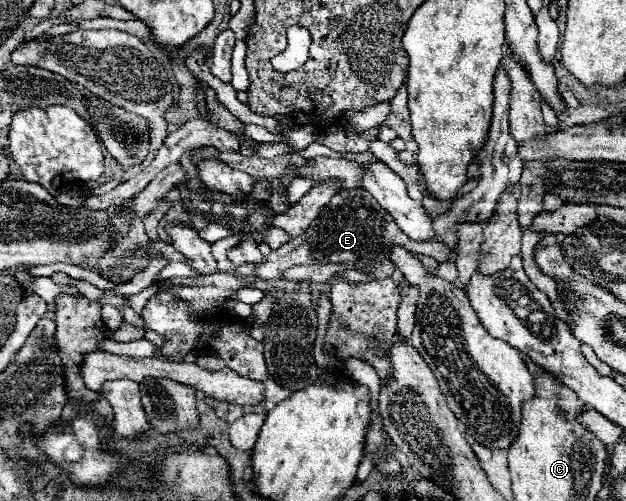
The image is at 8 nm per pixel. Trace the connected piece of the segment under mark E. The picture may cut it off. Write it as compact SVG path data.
M346 190L332 196L330 204L320 212L320 216L310 224L308 232L302 236L286 242L282 248L272 250L268 256L264 256L264 262L258 264L256 276L258 280L274 280L282 278L282 272L298 266L298 264L340 264L350 262L356 266L356 270L366 272L370 280L380 280L386 276L392 276L392 264L388 264L388 258L384 256L384 244L402 244L410 252L420 252L426 256L432 256L438 262L450 262L452 260L452 248L448 248L442 242L422 242L416 244L414 240L408 240L400 228L396 228L396 222L380 204L376 204L374 196L368 194L368 190Z

